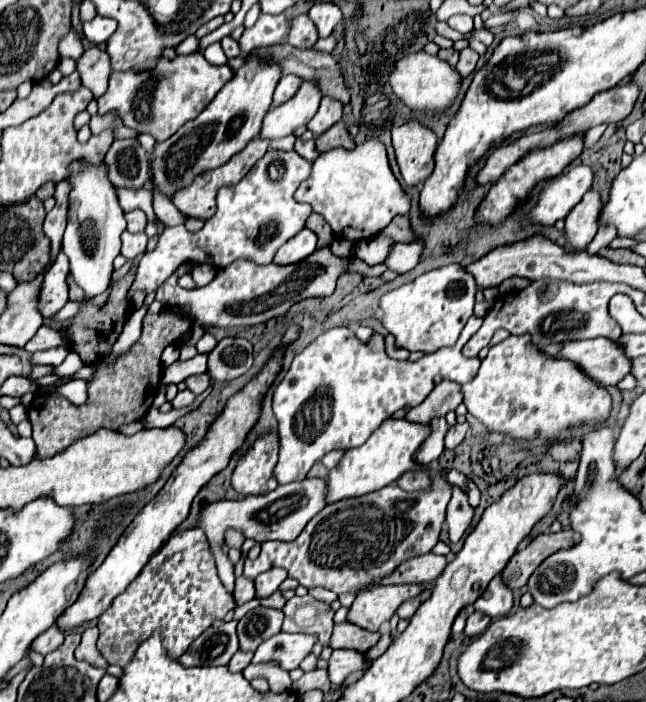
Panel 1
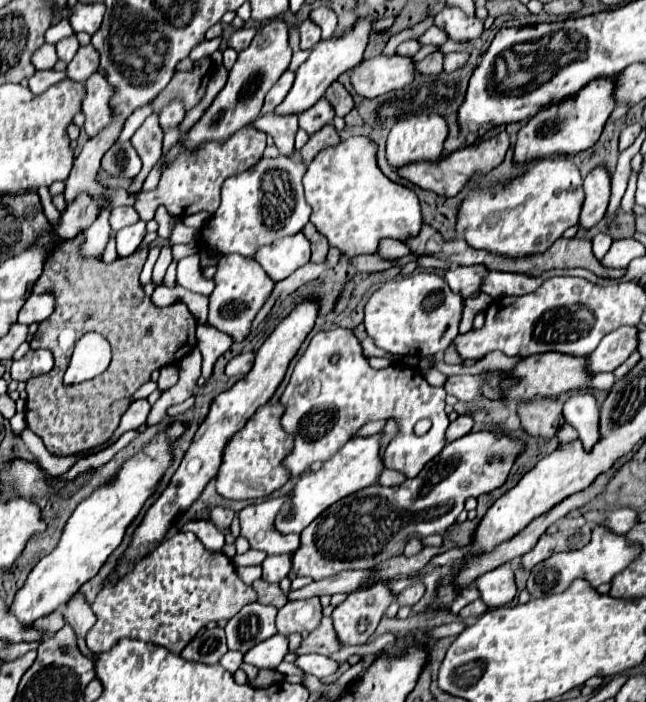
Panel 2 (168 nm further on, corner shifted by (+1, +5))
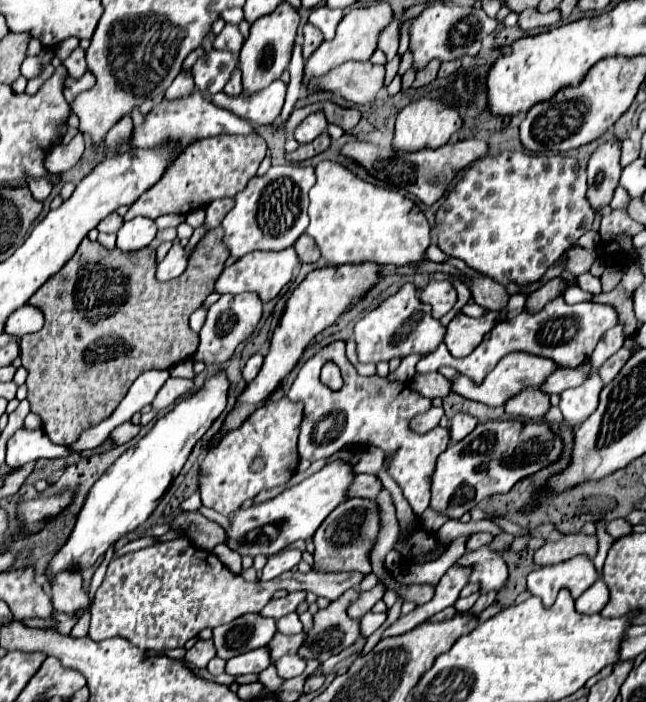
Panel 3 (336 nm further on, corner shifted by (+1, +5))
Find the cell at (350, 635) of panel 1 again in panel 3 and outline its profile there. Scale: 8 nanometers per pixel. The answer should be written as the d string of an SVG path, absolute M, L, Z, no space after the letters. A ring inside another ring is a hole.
M277 633L271 643L269 643L269 649L271 649L271 659L277 661L281 659L283 655L297 655L299 651L299 645L303 643L303 637L307 637L305 633L299 633L299 635L281 635Z

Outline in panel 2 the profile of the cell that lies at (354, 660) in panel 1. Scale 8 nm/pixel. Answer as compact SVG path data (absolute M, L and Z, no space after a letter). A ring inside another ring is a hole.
M301 655L295 659L295 665L307 673L307 675L315 675L315 677L327 677L331 673L337 671L339 663L329 659L329 657L323 657L323 655Z

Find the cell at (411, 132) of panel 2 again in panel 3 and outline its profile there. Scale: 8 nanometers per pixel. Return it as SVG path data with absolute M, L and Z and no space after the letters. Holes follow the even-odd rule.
M421 99L415 103L409 103L401 113L397 115L395 123L395 137L393 147L397 151L421 151L421 149L437 149L449 141L449 137L461 127L461 117L451 107L445 107L443 103L435 99Z

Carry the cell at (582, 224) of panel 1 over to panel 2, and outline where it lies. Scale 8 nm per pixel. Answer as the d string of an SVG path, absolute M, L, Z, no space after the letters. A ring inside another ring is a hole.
M603 163L597 165L583 179L583 189L585 189L585 203L581 209L581 227L591 229L603 219L611 197L611 173Z

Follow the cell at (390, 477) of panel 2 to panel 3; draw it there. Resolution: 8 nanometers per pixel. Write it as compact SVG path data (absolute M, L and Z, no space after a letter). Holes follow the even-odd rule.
M361 473L355 477L355 483L351 485L347 497L369 497L375 499L379 495L379 491L383 489L381 481L377 475L369 475L369 473Z

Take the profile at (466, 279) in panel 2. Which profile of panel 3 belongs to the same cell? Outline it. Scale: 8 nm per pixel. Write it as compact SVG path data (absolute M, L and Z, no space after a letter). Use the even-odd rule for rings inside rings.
M431 279L429 285L421 291L421 299L425 303L431 303L433 305L433 315L437 319L441 319L457 303L457 291L453 289L453 285L449 281Z

